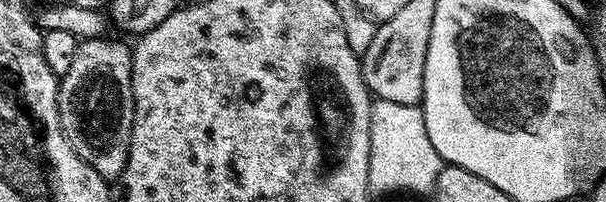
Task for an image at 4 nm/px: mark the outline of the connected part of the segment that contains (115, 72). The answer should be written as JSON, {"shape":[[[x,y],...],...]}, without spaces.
{"shape":[[[111,36],[83,39],[65,74],[59,75],[58,116],[66,140],[105,180],[115,180],[126,168],[132,121],[134,120],[134,96],[132,95],[132,51],[129,43],[115,42]]]}

